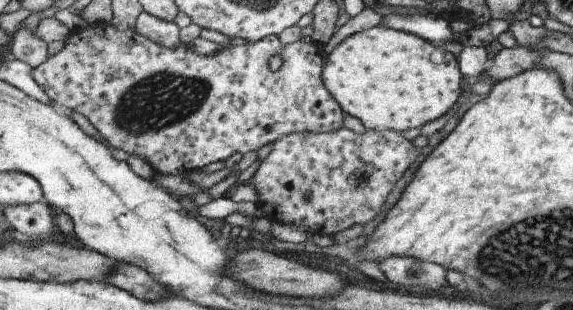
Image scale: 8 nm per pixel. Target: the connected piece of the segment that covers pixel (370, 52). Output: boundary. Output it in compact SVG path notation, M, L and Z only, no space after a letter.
M380 24L351 35L326 57L323 82L344 113L359 118L368 129L409 130L442 116L458 98L462 75L456 60L430 60L432 46L418 35Z

